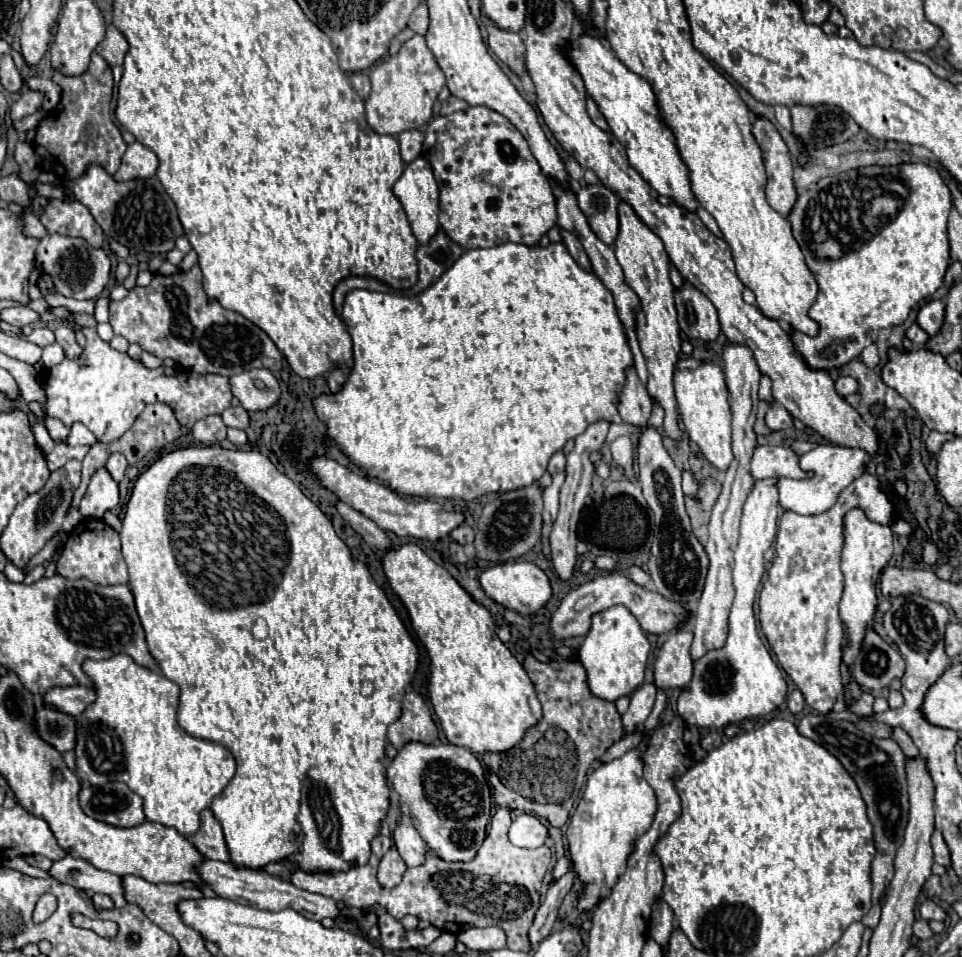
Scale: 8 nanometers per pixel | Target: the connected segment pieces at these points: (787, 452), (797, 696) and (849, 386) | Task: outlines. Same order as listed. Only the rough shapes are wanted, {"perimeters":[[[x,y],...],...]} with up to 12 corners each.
{"perimeters":[[[756,446],[750,474],[810,478],[788,446]],[[800,690],[788,694],[792,714],[802,712],[804,696]],[[850,376],[836,378],[836,392],[844,398],[858,392]]]}

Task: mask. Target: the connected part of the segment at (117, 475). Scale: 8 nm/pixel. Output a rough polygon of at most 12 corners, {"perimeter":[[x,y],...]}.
{"perimeter":[[122,454],[108,458],[106,470],[116,482],[126,476],[128,462]]}

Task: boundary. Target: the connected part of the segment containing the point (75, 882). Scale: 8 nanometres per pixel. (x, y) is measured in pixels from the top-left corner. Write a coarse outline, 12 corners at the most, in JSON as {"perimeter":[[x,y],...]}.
{"perimeter":[[64,856],[48,874],[86,892],[126,904],[122,880],[84,860]]}

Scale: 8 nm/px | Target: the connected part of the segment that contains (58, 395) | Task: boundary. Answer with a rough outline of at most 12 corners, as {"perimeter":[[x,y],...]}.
{"perimeter":[[94,328],[48,368],[36,420],[118,440],[146,404],[180,424],[222,414],[226,376],[148,370]]}

